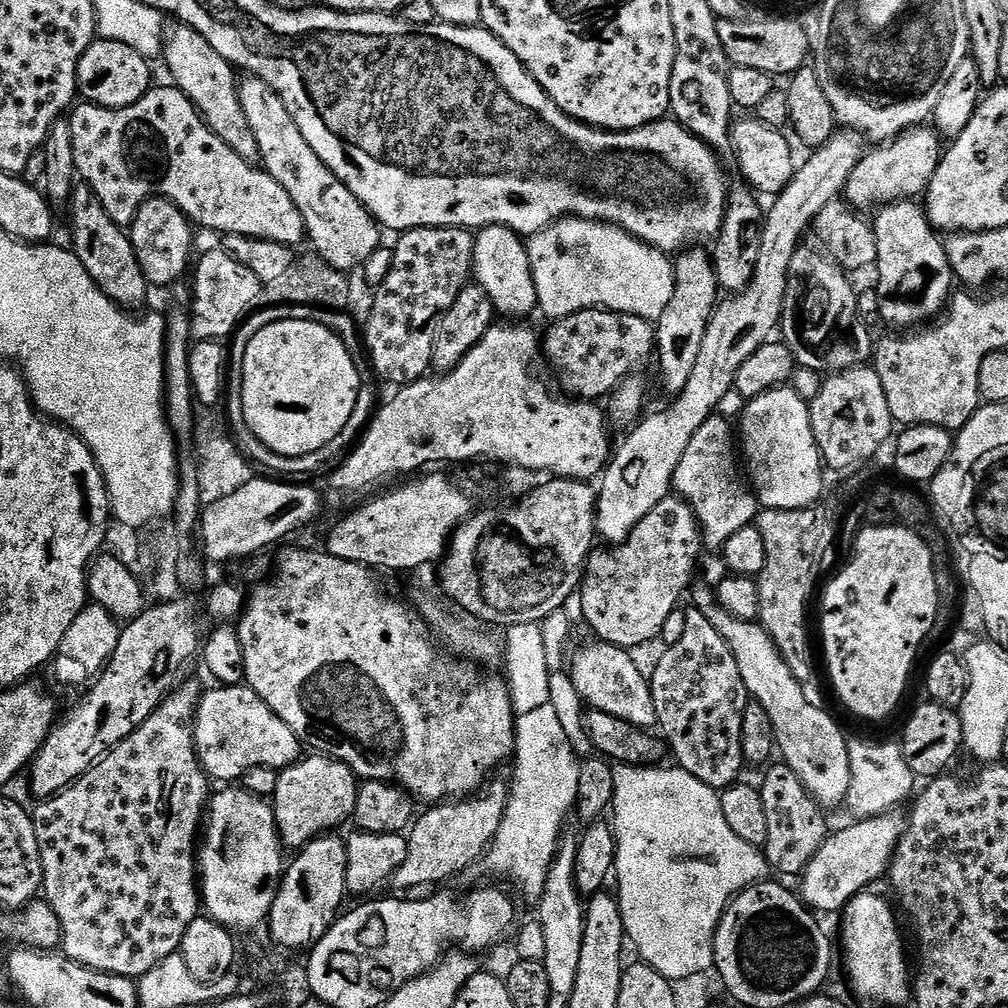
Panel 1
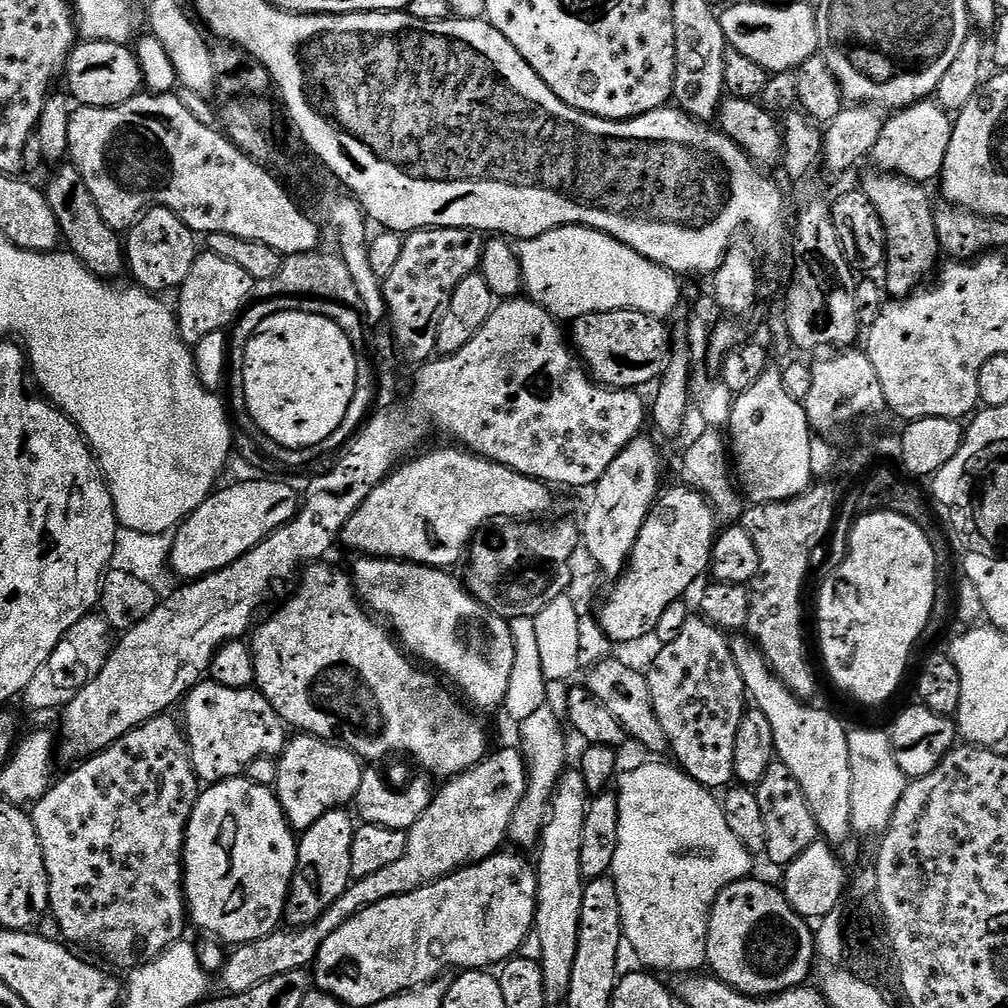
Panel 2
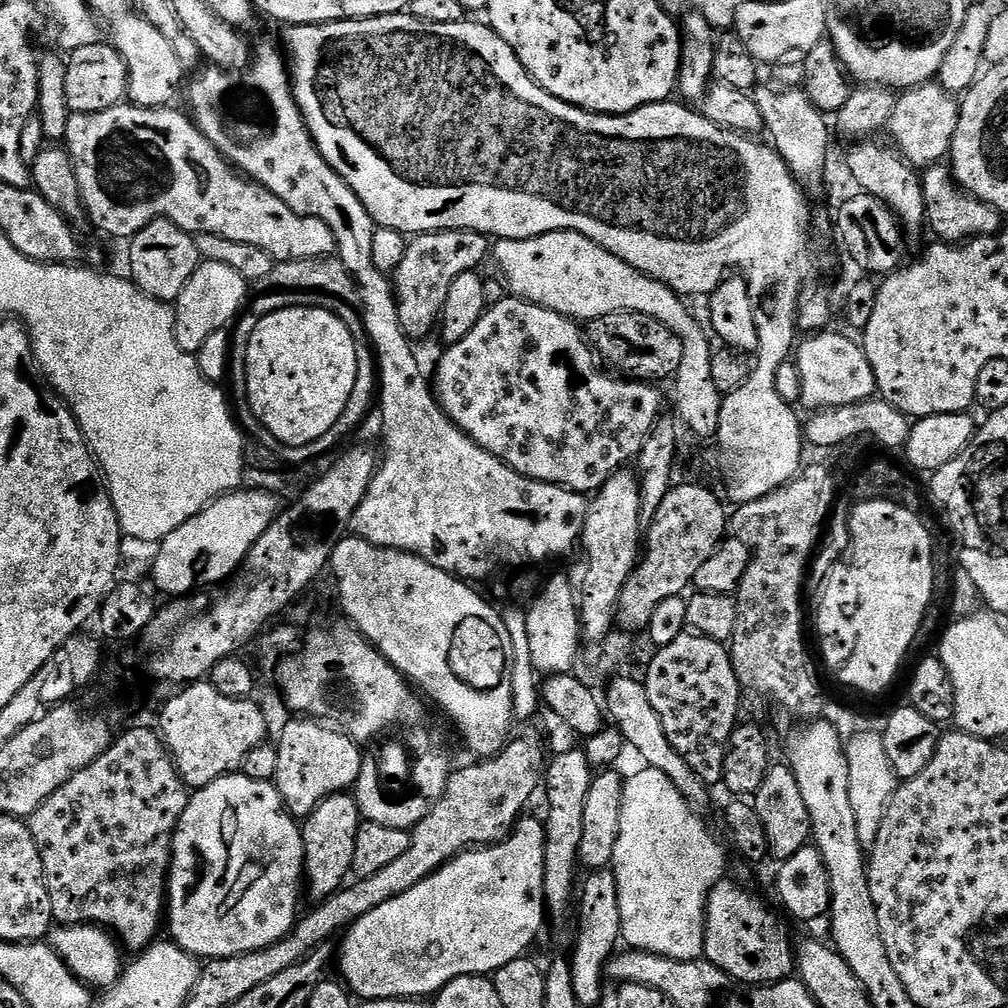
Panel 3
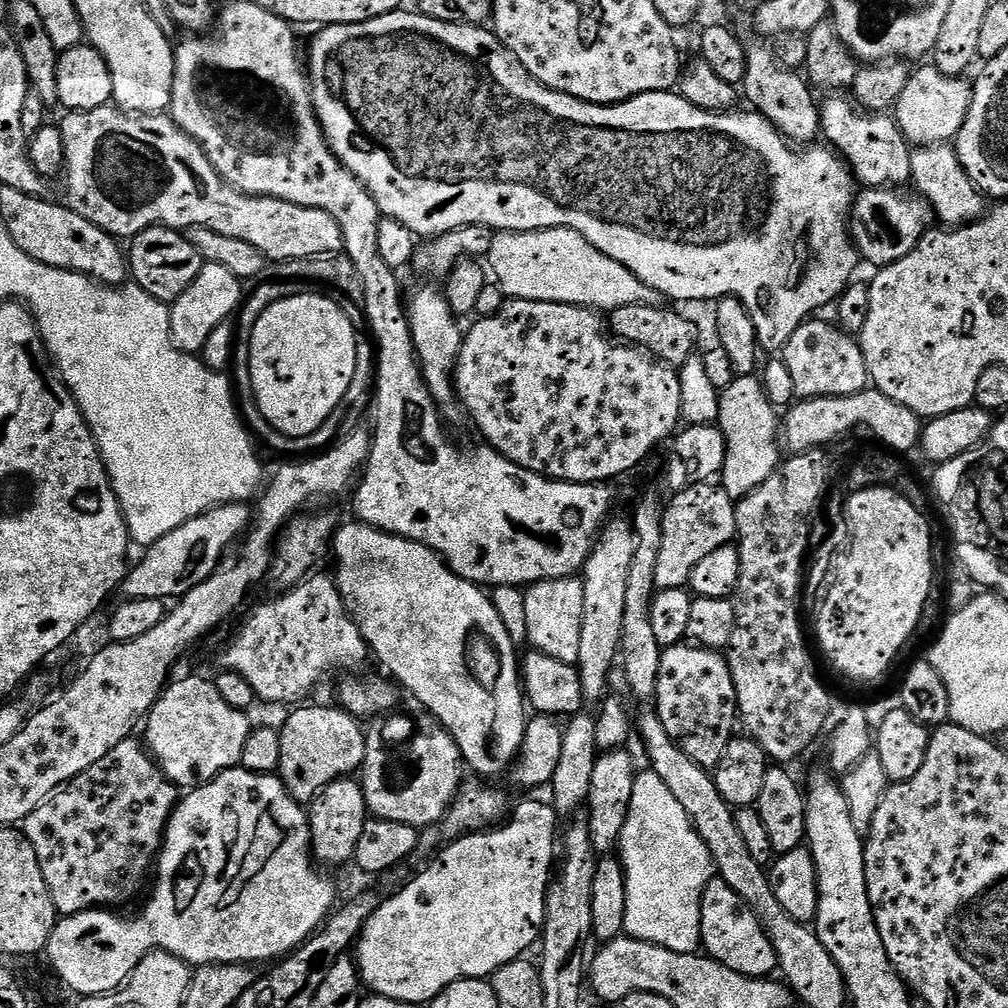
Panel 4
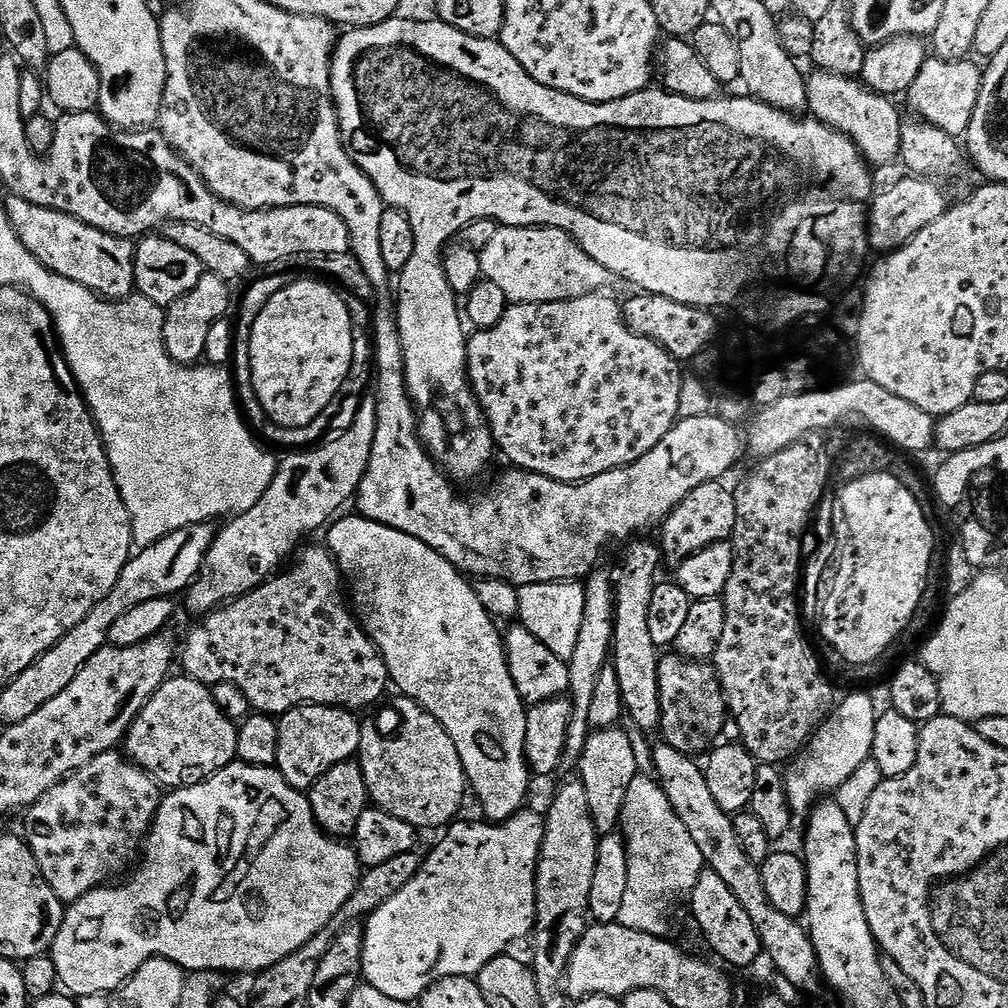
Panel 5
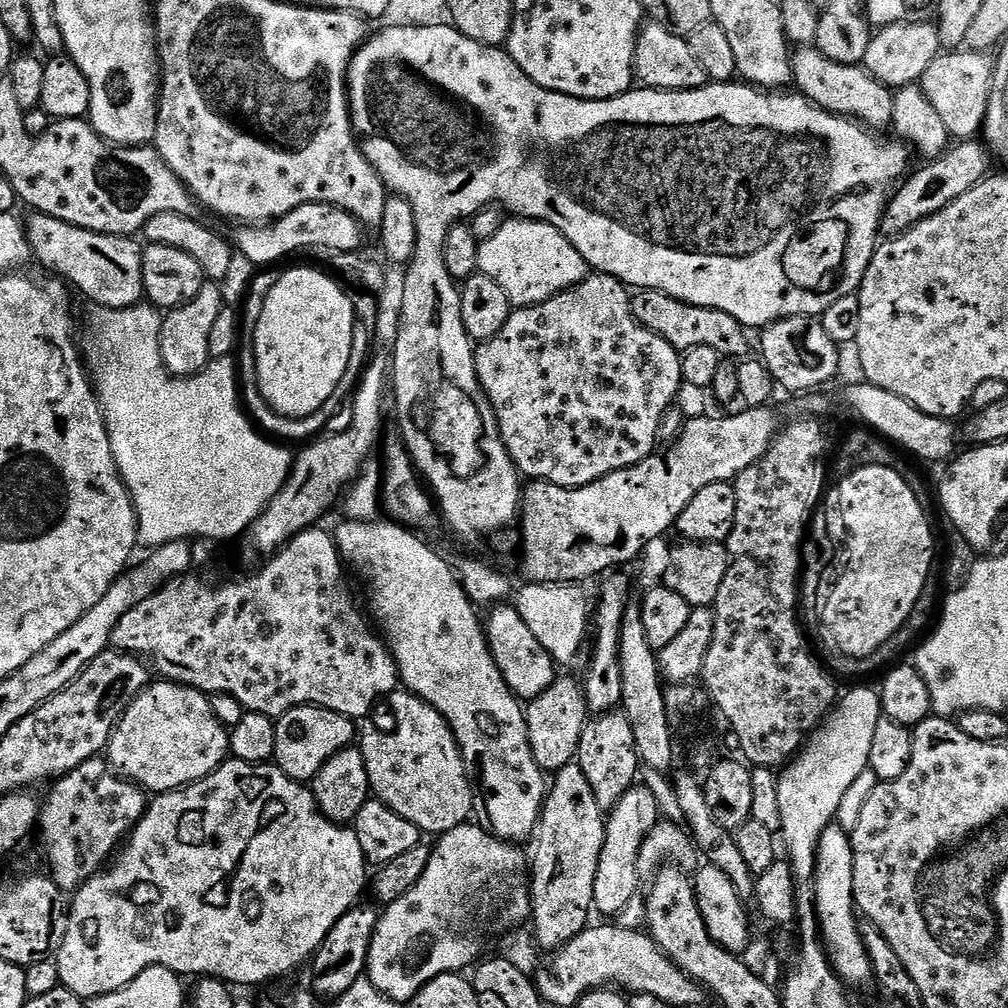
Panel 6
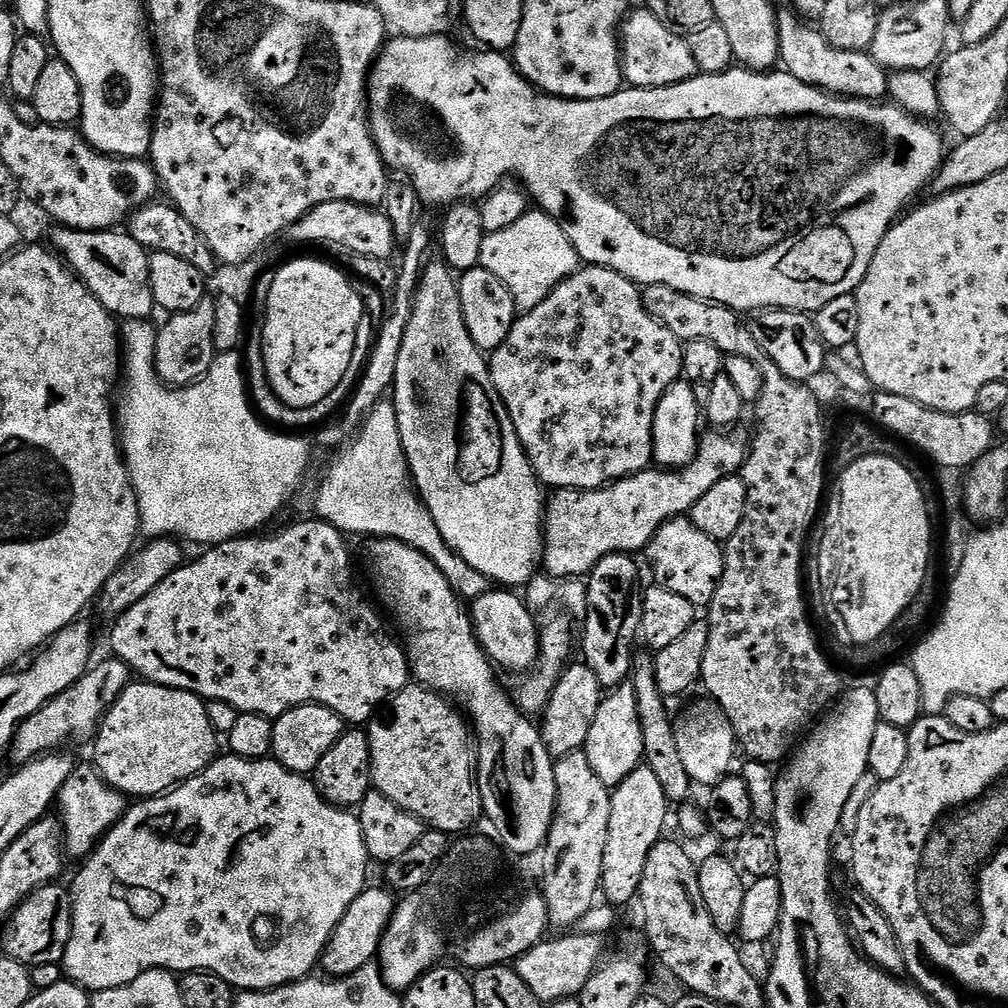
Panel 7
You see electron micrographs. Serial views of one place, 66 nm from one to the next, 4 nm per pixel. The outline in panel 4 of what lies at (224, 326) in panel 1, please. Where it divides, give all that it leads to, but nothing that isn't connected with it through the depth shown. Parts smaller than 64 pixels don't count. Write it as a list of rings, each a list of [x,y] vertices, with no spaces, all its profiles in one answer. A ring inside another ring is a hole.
[[[205,263],[204,269],[190,282],[190,286],[177,300],[171,301],[172,321],[170,322],[170,334],[174,346],[180,352],[189,354],[203,353],[206,346],[206,338],[222,326],[222,322],[232,320],[237,315],[242,304],[242,282],[230,270],[217,264]]]

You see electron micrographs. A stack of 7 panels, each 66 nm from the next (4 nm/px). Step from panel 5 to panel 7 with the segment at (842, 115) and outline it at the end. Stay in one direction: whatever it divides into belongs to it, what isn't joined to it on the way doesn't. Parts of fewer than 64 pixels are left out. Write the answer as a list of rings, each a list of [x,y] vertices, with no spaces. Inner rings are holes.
[[[781,11],[778,22],[780,43],[779,63],[783,71],[790,73],[798,82],[806,82],[833,96],[847,96],[854,100],[883,101],[888,96],[889,73],[868,52],[838,50],[830,46],[819,27],[805,22],[795,11]]]

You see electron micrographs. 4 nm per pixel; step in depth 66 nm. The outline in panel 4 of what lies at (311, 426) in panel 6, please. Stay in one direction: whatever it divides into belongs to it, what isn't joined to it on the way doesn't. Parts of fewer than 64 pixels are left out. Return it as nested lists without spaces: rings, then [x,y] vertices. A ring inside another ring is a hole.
[[[275,278],[269,279],[268,284],[257,283],[252,293],[247,293],[246,299],[243,301],[242,307],[238,312],[238,323],[235,325],[236,330],[236,348],[232,351],[232,362],[230,365],[231,375],[234,377],[234,388],[238,393],[238,408],[242,413],[243,419],[246,421],[247,427],[251,429],[257,437],[261,436],[270,447],[276,452],[292,452],[295,448],[301,448],[301,453],[308,454],[313,450],[320,450],[329,443],[327,431],[321,430],[310,434],[306,438],[302,438],[298,444],[286,434],[282,434],[278,430],[274,430],[266,422],[266,418],[262,418],[262,410],[258,410],[256,399],[254,398],[254,390],[250,382],[250,370],[248,369],[248,347],[250,346],[250,334],[254,330],[254,322],[262,314],[262,310],[266,310],[270,306],[274,306],[274,302],[278,302],[287,296],[297,296],[296,289],[287,289],[286,286],[278,286]],[[240,320],[240,324],[239,324]],[[236,375],[236,376],[235,376]],[[256,432],[257,433],[256,433]],[[328,440],[328,441],[327,441]],[[325,443],[325,444],[324,444]],[[324,444],[324,445],[323,445]],[[312,448],[312,449],[311,449]]]

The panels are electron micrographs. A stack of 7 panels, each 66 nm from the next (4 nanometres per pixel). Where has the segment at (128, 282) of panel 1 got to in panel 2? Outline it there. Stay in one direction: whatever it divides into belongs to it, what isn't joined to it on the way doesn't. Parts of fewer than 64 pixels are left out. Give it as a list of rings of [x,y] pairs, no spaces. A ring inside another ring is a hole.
[[[71,162],[61,163],[53,172],[56,173],[49,178],[43,194],[50,202],[50,210],[54,210],[54,218],[58,218],[63,243],[95,276],[116,278],[112,276],[125,275],[125,241],[121,233],[108,226],[102,214],[98,214],[98,202],[94,202],[94,194],[90,194],[90,186],[86,186],[82,174],[78,174]]]

